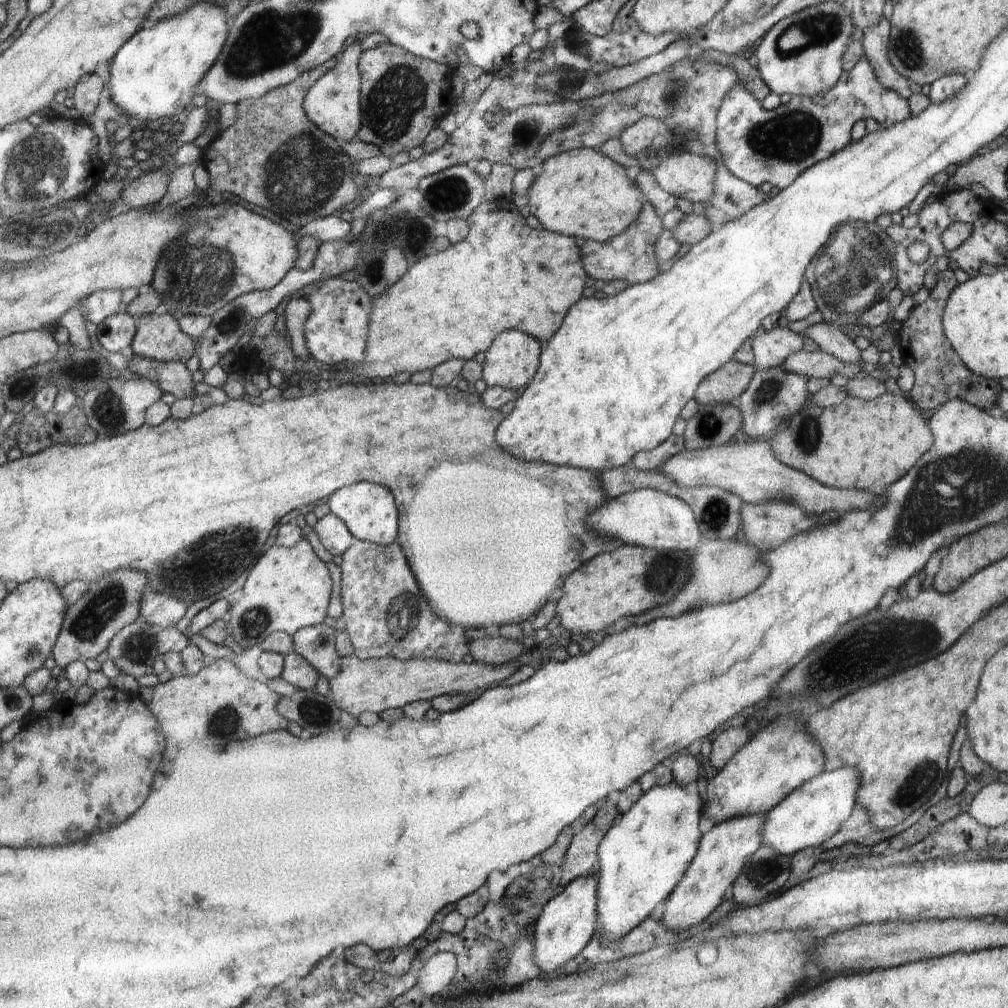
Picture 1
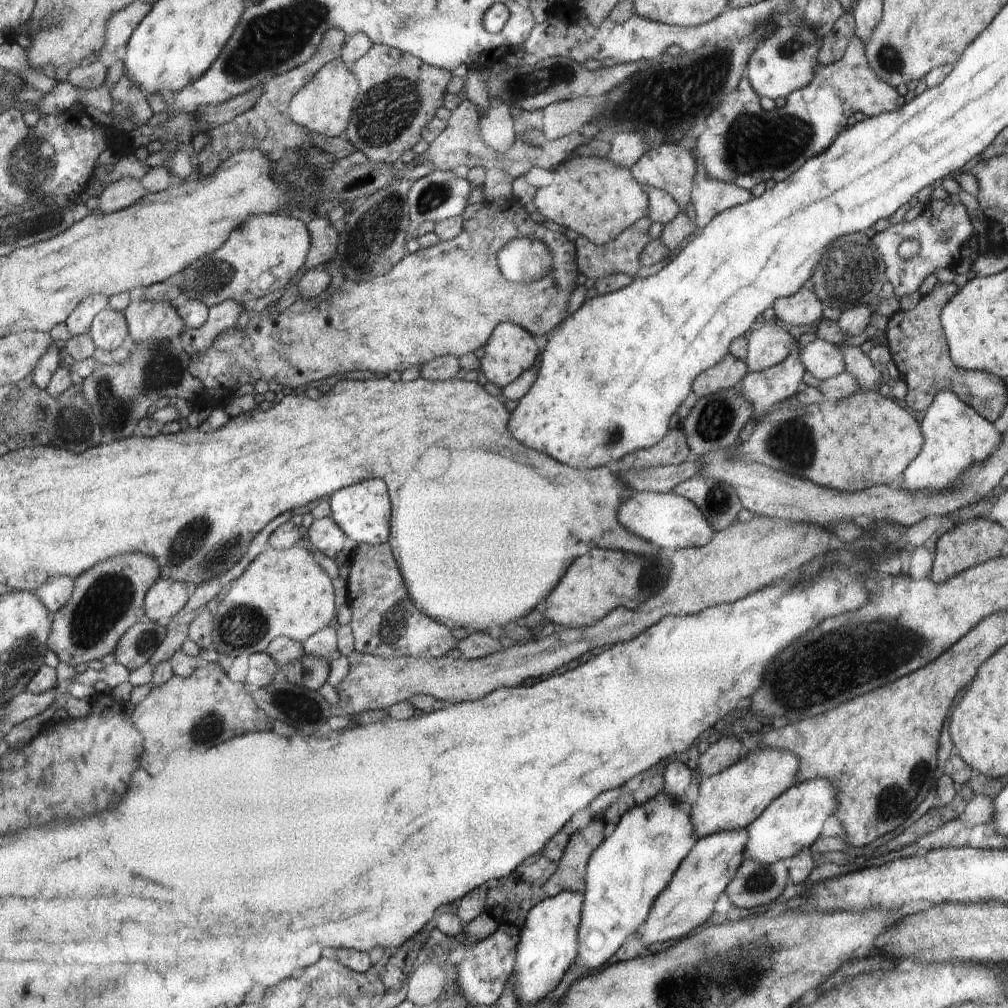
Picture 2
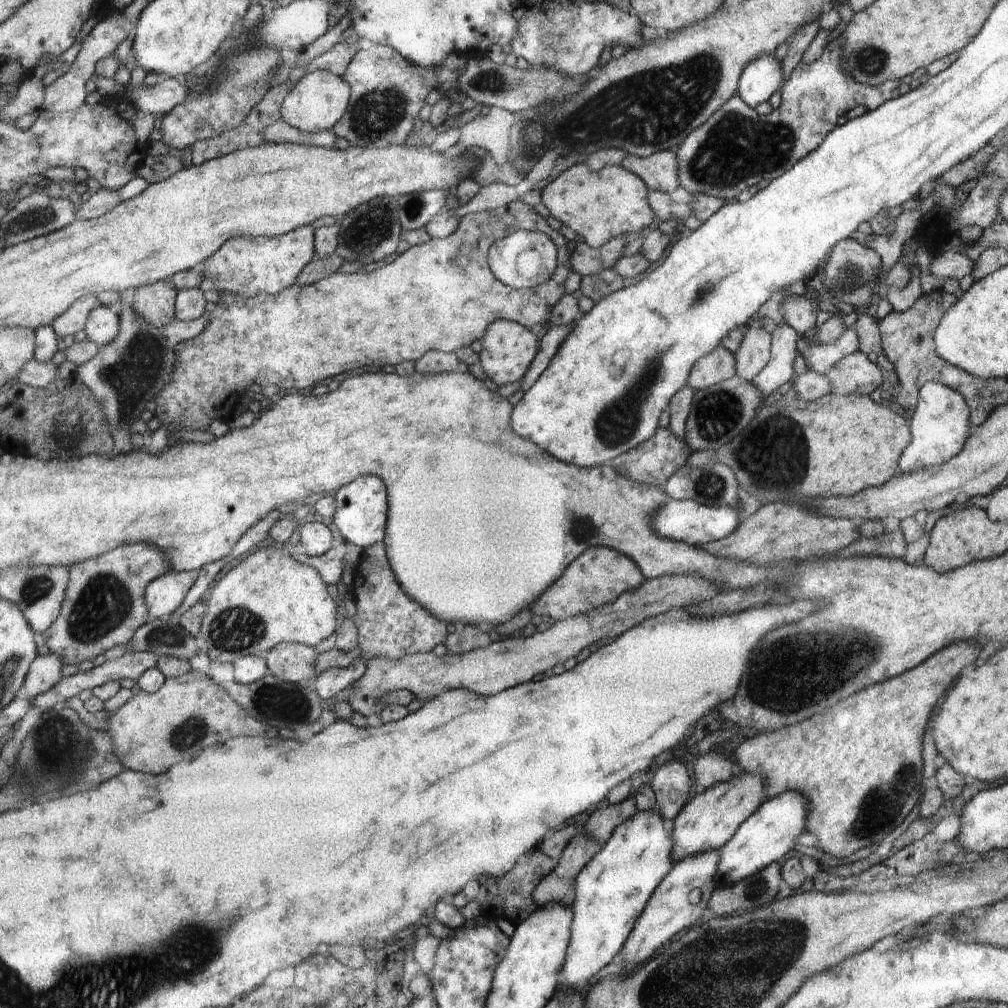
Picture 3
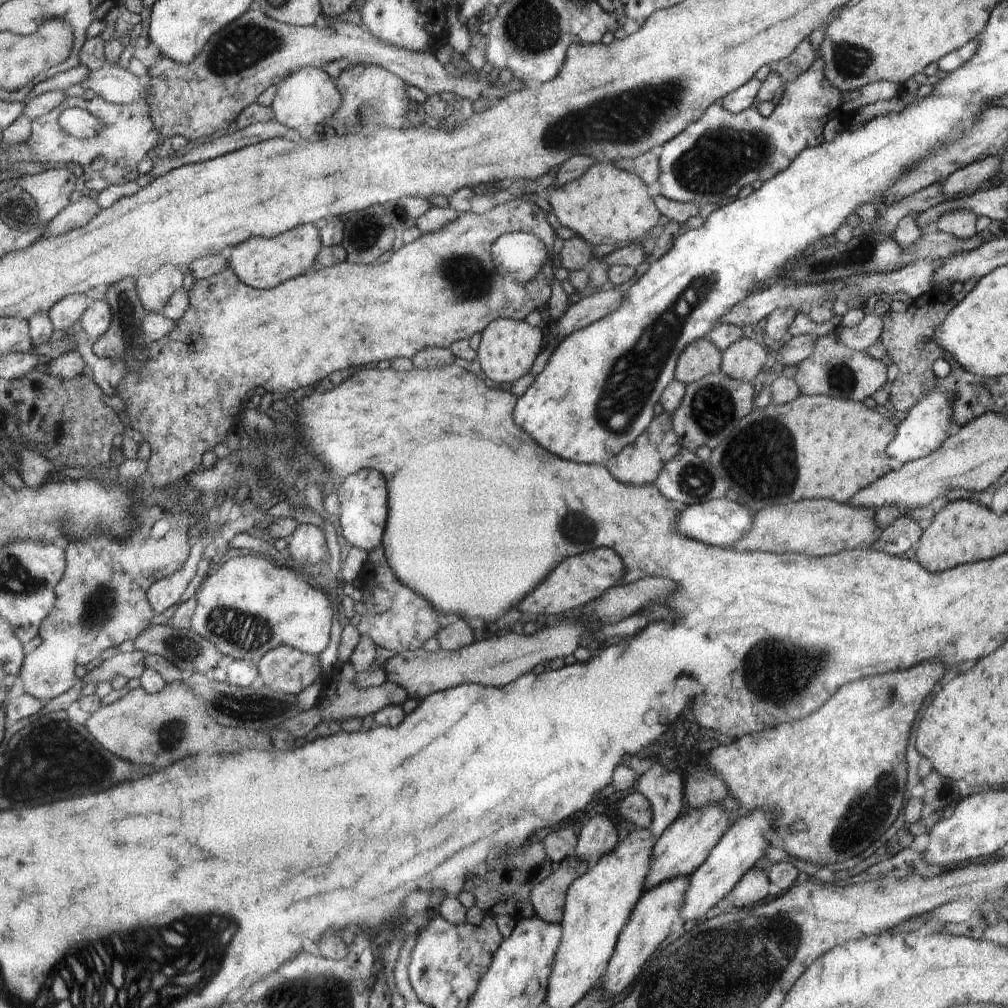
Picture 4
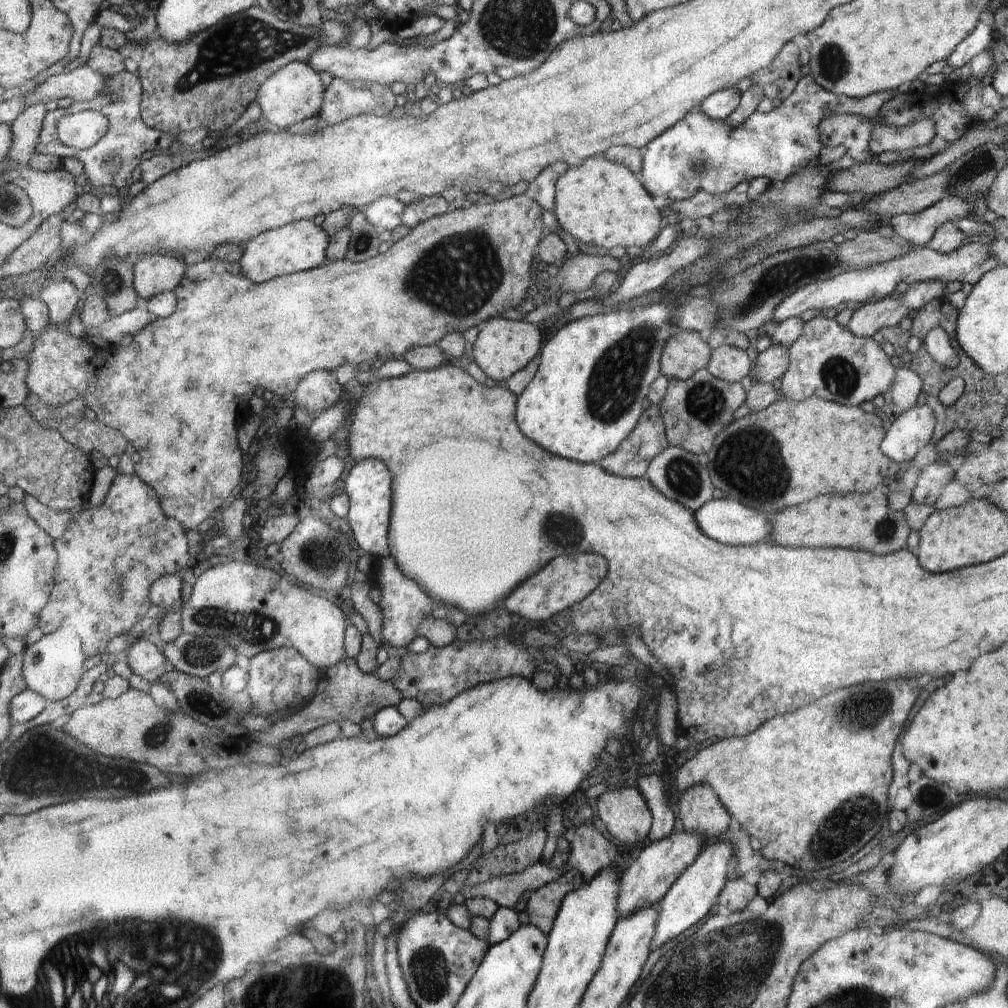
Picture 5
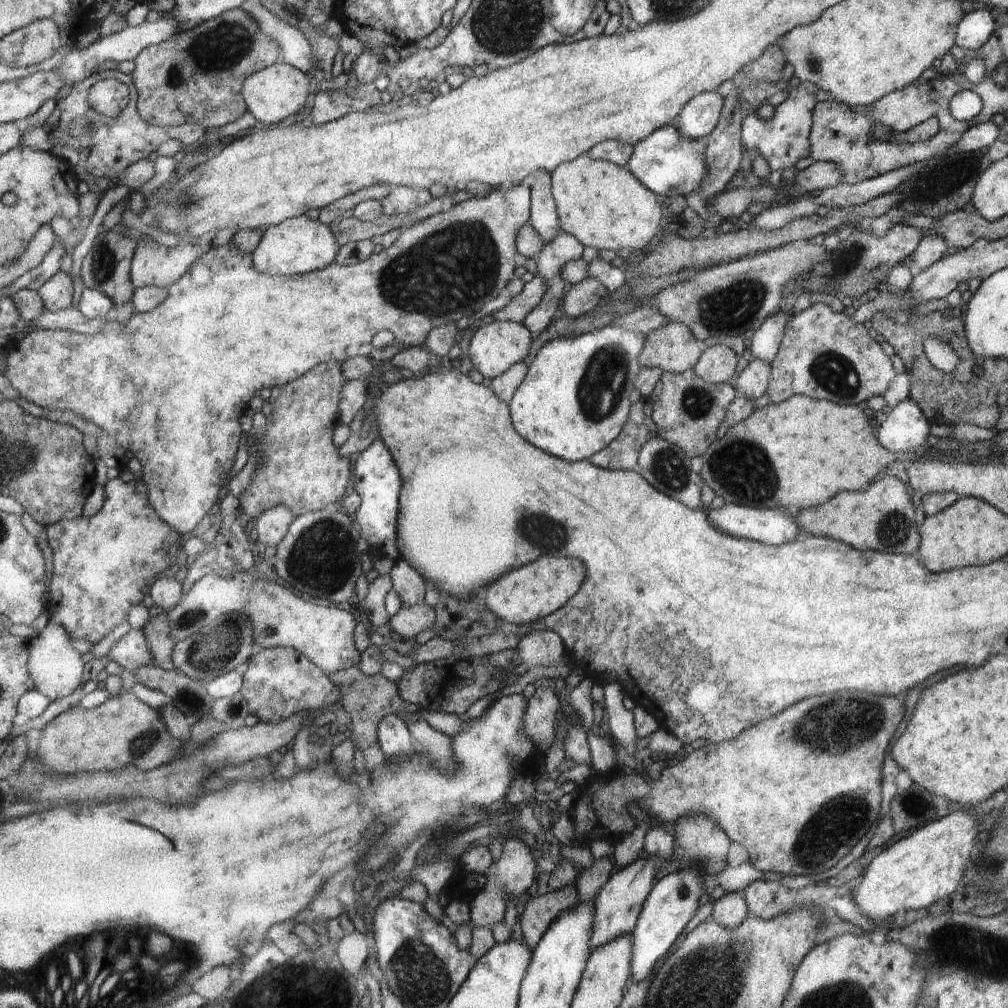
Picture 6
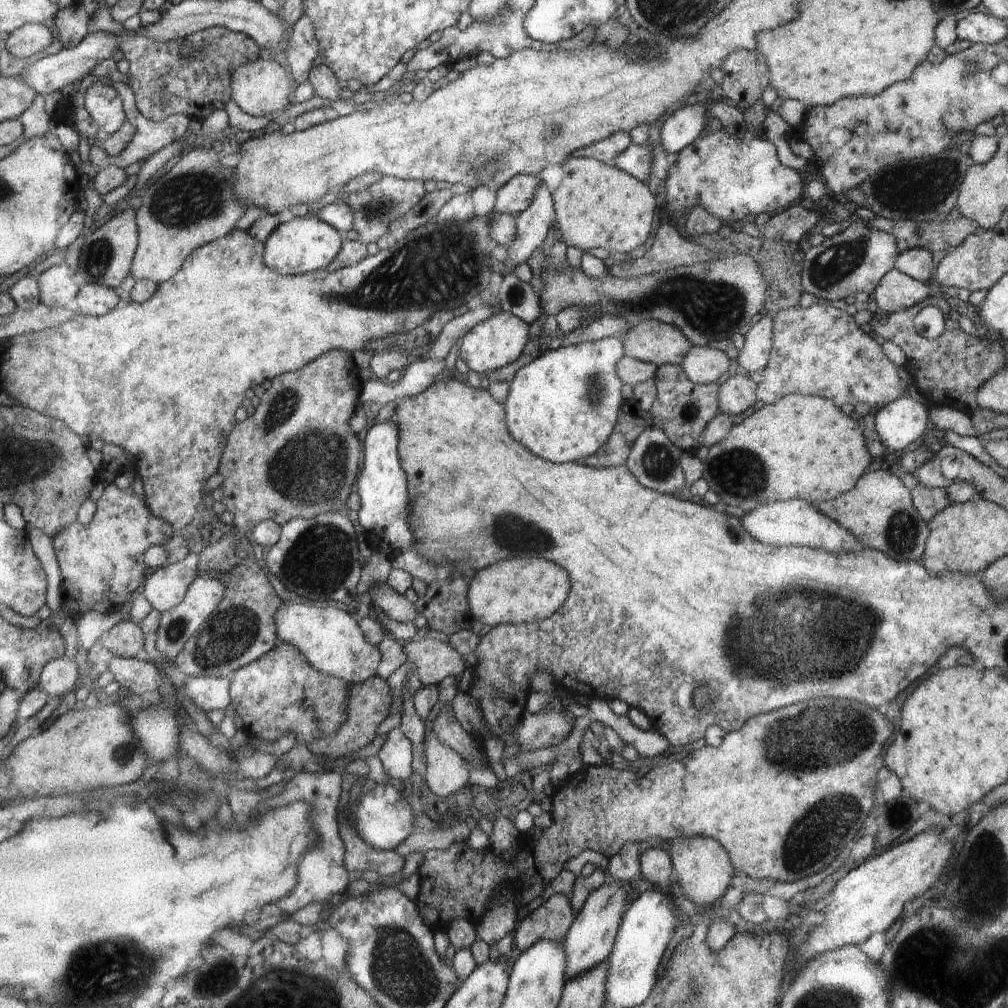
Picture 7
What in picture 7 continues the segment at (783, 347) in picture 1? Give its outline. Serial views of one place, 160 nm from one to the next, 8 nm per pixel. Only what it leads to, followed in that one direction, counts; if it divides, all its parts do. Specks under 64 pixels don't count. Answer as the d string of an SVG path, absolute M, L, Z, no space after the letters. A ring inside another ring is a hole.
M695 346L680 365L689 379L707 385L719 382L720 376L730 368L730 358L720 349Z

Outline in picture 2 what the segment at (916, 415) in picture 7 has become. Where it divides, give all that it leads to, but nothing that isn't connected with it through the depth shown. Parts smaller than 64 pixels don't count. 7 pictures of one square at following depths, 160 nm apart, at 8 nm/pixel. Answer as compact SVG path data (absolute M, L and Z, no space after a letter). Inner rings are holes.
M952 390L936 393L933 403L925 410L922 420L925 444L923 450L904 473L900 488L909 493L927 491L944 493L960 487L963 475L977 465L986 463L1003 444L1003 434L970 404Z

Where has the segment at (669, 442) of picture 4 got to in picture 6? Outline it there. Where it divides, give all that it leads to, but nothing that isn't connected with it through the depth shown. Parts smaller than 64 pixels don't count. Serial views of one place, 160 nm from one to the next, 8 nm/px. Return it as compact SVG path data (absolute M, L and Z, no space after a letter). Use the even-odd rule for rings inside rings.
M636 397L620 434L606 448L592 455L590 462L600 468L636 470L640 449L656 436L652 405L647 397Z

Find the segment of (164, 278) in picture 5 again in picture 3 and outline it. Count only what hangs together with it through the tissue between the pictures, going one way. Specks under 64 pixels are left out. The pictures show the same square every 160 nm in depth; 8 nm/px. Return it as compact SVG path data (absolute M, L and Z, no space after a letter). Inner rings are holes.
M172 278L166 281L157 282L155 285L148 285L137 289L135 296L135 308L146 317L148 322L164 330L171 322L178 318L177 301L179 290L173 285Z

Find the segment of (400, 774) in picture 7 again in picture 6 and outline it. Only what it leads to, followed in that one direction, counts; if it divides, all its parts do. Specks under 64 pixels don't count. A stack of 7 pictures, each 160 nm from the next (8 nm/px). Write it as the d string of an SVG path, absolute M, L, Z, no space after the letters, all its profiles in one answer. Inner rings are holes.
M386 715L381 718L376 730L377 743L385 754L386 760L398 755L409 757L417 750L406 722L399 715Z

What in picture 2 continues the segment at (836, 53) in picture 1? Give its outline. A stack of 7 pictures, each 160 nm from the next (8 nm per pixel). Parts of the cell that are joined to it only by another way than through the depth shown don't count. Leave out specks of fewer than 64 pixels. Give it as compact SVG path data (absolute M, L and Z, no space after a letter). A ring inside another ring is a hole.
M800 17L796 24L776 25L774 32L755 48L747 62L749 81L760 98L776 100L778 96L787 97L795 90L810 85L817 70L822 41L823 36L804 17Z

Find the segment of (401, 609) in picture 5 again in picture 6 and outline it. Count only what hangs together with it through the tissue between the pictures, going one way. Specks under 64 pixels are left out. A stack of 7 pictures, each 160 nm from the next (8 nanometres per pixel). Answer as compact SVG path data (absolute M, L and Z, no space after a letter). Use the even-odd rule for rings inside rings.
M404 558L394 561L388 575L391 578L391 588L396 592L402 604L412 608L414 605L423 603L426 581L420 578L419 571L407 563Z

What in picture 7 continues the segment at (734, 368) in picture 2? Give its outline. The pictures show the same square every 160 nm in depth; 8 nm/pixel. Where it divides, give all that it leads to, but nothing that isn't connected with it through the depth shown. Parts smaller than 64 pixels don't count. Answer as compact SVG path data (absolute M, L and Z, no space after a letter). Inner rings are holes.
M650 320L633 326L621 338L626 356L659 367L661 364L684 362L690 351L686 337L677 326Z

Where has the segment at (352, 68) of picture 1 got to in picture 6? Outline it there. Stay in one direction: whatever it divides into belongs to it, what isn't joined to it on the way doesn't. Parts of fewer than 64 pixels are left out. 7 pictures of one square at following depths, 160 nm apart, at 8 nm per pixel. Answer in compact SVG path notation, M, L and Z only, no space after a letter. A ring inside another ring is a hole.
M280 61L258 73L251 74L245 81L241 94L256 120L277 126L282 123L284 118L288 118L304 108L306 98L308 98L308 86L310 86L308 78L300 72L298 67Z

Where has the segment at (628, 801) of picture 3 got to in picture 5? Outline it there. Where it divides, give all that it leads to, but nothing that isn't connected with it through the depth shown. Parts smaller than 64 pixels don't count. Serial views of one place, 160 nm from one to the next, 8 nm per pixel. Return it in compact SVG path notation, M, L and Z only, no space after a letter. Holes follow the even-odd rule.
M594 822L582 823L574 835L570 843L568 863L583 874L585 884L600 871L614 866L617 846L596 828Z

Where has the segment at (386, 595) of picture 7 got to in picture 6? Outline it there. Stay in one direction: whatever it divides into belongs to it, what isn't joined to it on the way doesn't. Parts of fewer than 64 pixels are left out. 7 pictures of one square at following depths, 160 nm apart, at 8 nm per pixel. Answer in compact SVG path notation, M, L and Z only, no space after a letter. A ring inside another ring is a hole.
M422 603L412 608L402 604L400 610L389 617L389 623L393 630L398 632L406 641L412 640L420 632L431 628L435 624L435 610L431 606Z

